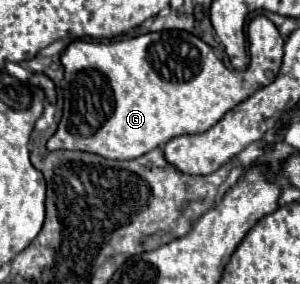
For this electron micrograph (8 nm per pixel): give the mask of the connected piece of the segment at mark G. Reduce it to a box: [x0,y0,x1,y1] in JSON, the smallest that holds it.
[46,16,284,160]

